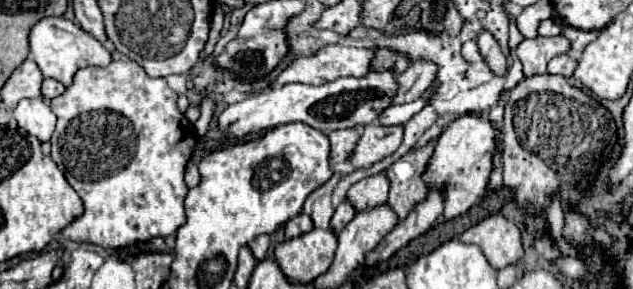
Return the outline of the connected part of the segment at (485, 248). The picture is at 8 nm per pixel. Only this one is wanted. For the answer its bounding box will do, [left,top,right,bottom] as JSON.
[460,214,524,270]

